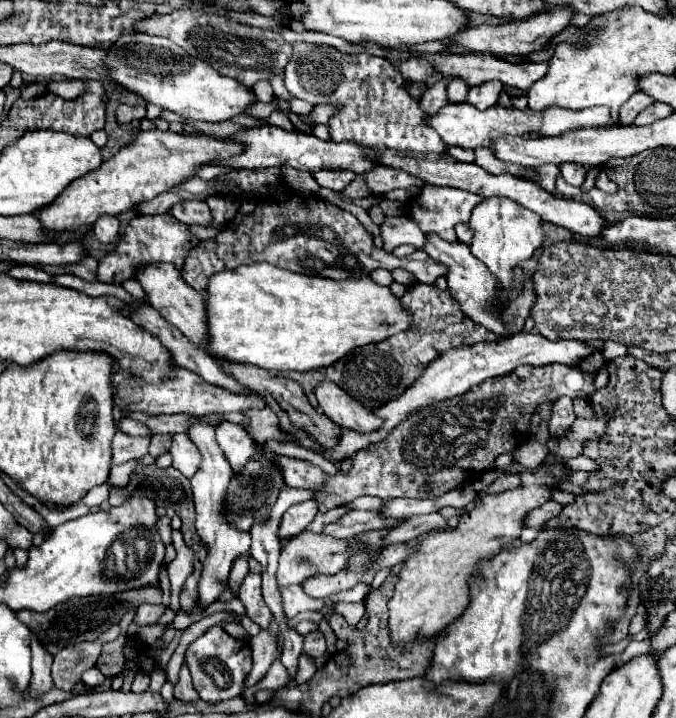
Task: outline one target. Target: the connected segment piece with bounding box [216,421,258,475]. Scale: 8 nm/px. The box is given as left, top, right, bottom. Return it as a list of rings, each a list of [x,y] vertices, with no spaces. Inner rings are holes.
[[[224,421],[222,425],[216,427],[216,441],[218,441],[220,449],[224,451],[228,463],[232,465],[236,475],[242,473],[246,461],[254,455],[254,449],[258,447],[258,445],[254,445],[254,441],[250,441],[250,437],[242,425],[228,423],[228,421]]]

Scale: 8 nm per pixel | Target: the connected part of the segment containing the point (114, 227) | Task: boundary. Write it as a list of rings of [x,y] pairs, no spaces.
[[[102,215],[98,217],[98,221],[92,225],[96,237],[100,239],[100,243],[112,243],[116,241],[118,237],[118,229],[120,229],[120,221],[118,217],[112,217],[112,215]]]

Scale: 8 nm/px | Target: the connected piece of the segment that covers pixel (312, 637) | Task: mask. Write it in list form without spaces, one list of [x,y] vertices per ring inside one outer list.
[[[320,631],[304,635],[304,653],[310,657],[322,657],[326,653],[326,641]]]

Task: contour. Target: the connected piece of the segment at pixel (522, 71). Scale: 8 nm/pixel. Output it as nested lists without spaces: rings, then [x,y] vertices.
[[[470,53],[470,55],[450,55],[450,57],[440,57],[440,55],[422,55],[424,59],[428,59],[434,69],[438,73],[442,73],[444,77],[462,77],[466,81],[466,85],[478,85],[478,83],[486,83],[486,81],[500,81],[506,87],[516,87],[520,91],[526,91],[548,73],[548,63],[510,63],[504,59],[498,59],[494,55],[478,55],[478,53]]]

